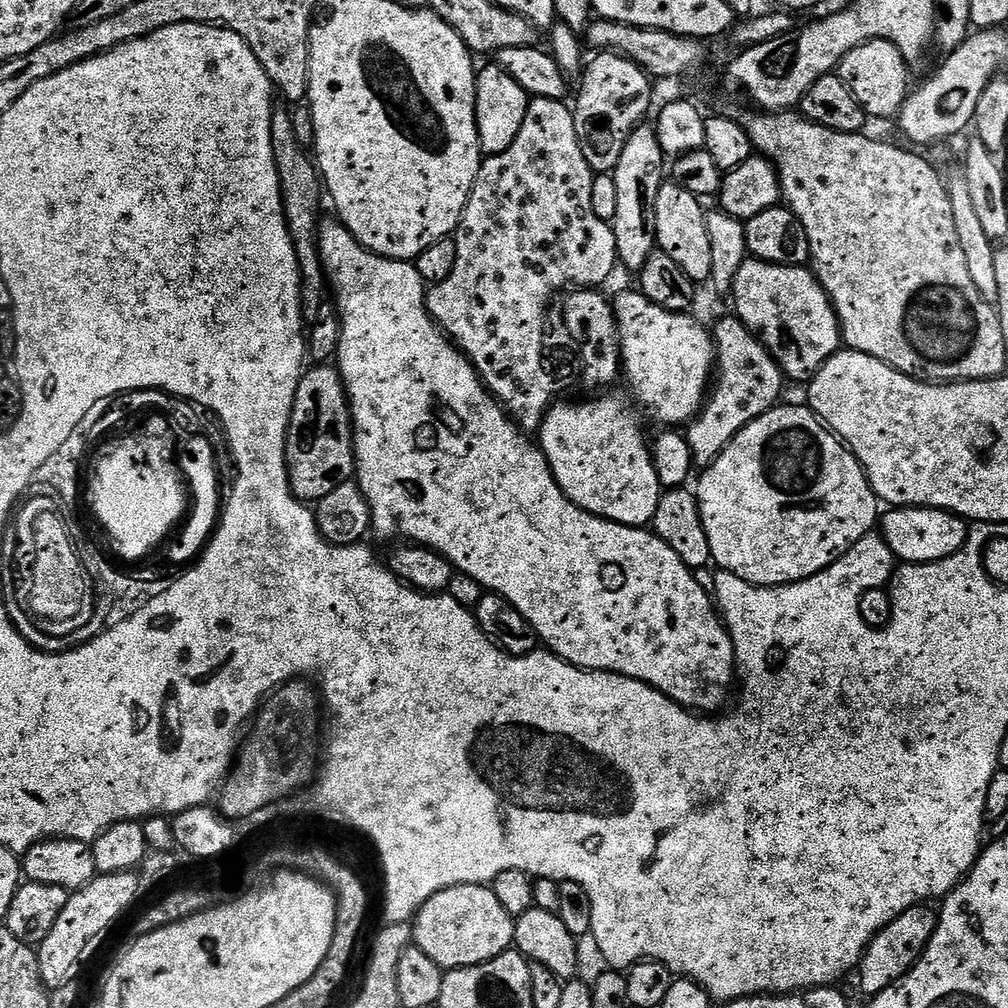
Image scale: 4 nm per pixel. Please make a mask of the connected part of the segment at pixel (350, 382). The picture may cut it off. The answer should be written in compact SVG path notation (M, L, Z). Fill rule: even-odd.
M326 219L319 225L319 252L331 295L336 295L334 307L340 318L340 345L334 357L335 367L344 380L344 390L348 393L348 406L352 409L352 426L356 441L356 475L362 494L372 511L372 532L384 540L395 542L415 542L425 548L433 548L439 556L452 563L457 573L470 576L489 593L501 596L516 607L518 614L530 622L545 649L556 653L562 660L576 668L587 668L589 672L617 672L626 678L646 682L666 694L675 704L695 710L700 714L716 714L728 700L728 691L737 679L736 651L732 636L724 627L724 621L714 603L713 597L695 580L693 569L688 568L662 542L655 531L631 528L613 520L592 516L558 486L548 465L548 459L537 441L525 432L507 412L503 404L488 391L475 366L471 364L436 325L436 319L428 313L426 285L418 274L415 263L406 260L391 260L363 248L346 230L339 219Z

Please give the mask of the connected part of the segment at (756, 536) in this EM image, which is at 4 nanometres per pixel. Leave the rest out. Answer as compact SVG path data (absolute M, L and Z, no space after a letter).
M784 402L777 407L771 408L766 414L754 418L754 422L750 422L742 430L738 430L738 434L729 444L721 447L718 458L712 464L707 465L701 472L704 473L700 476L700 485L695 485L694 491L696 501L700 503L700 517L704 523L706 538L710 542L712 560L714 564L717 564L715 567L734 574L746 582L766 586L767 588L773 588L779 584L793 584L826 570L826 566L830 566L842 554L846 554L846 550L850 550L850 546L854 546L854 542L858 542L858 538L862 538L866 533L873 531L877 527L878 517L882 512L881 501L876 499L876 492L870 486L868 476L864 473L864 468L856 459L856 455L807 406L799 408L796 404Z

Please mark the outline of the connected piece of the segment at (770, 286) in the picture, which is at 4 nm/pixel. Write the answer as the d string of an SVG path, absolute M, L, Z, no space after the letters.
M749 258L745 260L734 278L730 299L736 303L735 315L768 347L768 352L780 364L780 369L784 371L789 381L807 381L815 376L817 370L836 352L841 351L840 320L836 316L832 300L826 294L826 290L820 284L820 279L816 277L811 267L771 264L765 260Z

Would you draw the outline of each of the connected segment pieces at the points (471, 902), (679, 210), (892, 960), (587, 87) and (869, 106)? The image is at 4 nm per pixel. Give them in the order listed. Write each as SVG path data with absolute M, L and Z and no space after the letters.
M459 884L443 888L423 904L414 917L412 939L438 967L445 970L465 968L492 960L498 954L509 951L516 938L514 917L498 902L491 887L483 884Z
M666 182L658 190L658 198L654 202L654 226L656 227L656 247L682 269L693 282L711 281L710 270L710 234L706 234L706 208L703 208L701 197L695 196L690 190L686 190L683 184Z
M916 905L904 911L894 922L888 923L871 940L856 972L857 978L860 978L860 988L866 994L865 997L871 998L888 989L901 979L903 973L912 969L928 948L930 938L936 933L938 920L939 915L933 907Z
M598 52L585 63L578 83L580 93L572 108L574 130L578 130L578 146L582 146L582 155L593 173L611 173L618 166L622 146L626 146L632 131L645 123L647 116L644 115L648 111L653 111L653 81L637 64L617 52Z
M868 40L862 46L850 50L846 58L842 58L838 74L869 117L877 116L880 120L899 117L900 107L908 100L909 66L902 58L898 46L888 40Z

